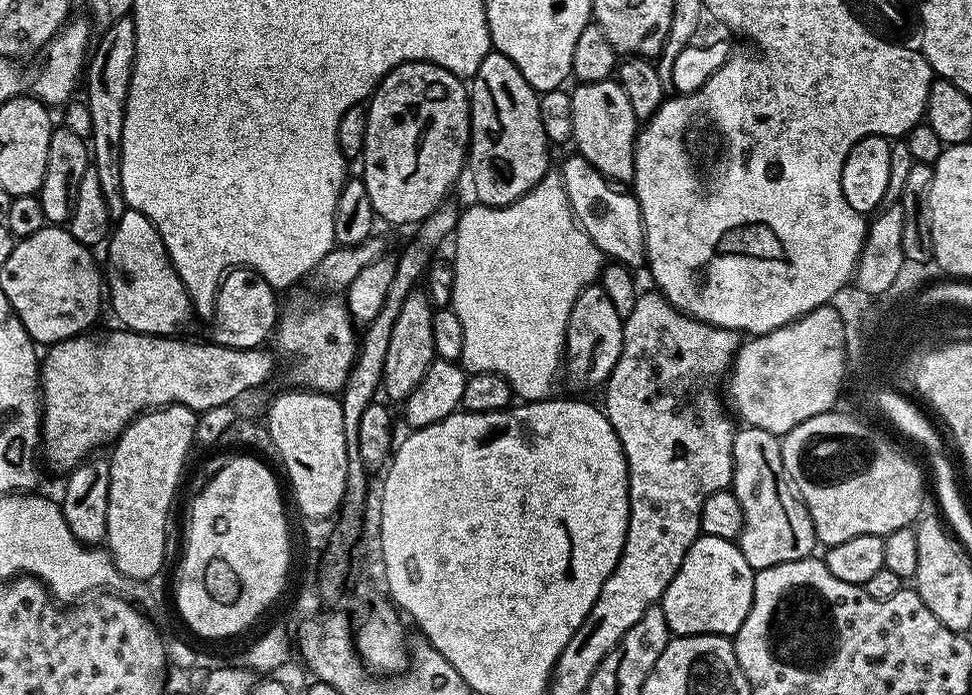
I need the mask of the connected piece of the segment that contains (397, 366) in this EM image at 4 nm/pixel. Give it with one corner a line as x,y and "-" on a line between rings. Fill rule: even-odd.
415,290
402,303
402,310
394,321
394,328
387,347
384,375
382,383
383,395
389,396
389,401
403,402
408,395
422,382
426,370
430,370
433,360
437,359
434,346
434,330
432,329
432,313
434,305
427,291

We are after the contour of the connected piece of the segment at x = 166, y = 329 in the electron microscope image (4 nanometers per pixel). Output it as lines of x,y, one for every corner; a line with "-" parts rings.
125,207
124,213
115,217
106,241
108,248
108,268
106,264
106,296
112,299
112,312
121,320
123,327
129,332
141,332
147,336
175,337
191,320
194,320
190,294
178,278
178,270
174,270
174,262
170,262
170,254
158,234
156,225
138,210

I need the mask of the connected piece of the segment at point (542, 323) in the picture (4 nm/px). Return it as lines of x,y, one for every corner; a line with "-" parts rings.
549,171
537,184
524,196
519,196
512,204
503,204
501,208
491,208
479,202
472,202
472,205
461,211
460,220
457,222
454,233
456,240
456,257
450,260
453,270
453,294
451,305
454,314
458,314
458,322
462,322
462,354
459,363
465,372
489,372
498,374
510,382
513,393
521,401
531,402
534,400
546,400
553,395
552,383
556,380
556,371
561,371
562,357
564,354
564,336
568,333
570,322
570,310
574,310
574,302
578,294
587,288
589,284
597,283
598,277
604,270
606,257
603,252
590,242
590,238
583,232
576,222
576,216
570,210
570,202
566,198
566,186
562,182
559,171

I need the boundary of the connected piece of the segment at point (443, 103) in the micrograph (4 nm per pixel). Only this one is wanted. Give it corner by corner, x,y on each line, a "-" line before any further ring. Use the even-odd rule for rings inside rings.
413,60
410,64
400,64
396,69
381,80
376,91
372,93
367,101
368,121
366,122
366,142
362,153
364,160
364,172
362,179
369,194
370,202
373,204
375,215
382,221
389,220
392,224
411,224
416,226
427,218
430,213
440,204
449,199
448,191
456,184
456,179
466,168
466,157
468,146
472,139
472,110
470,107
470,92
465,81
461,77
450,74
444,68
439,68
436,64
425,64
423,60

